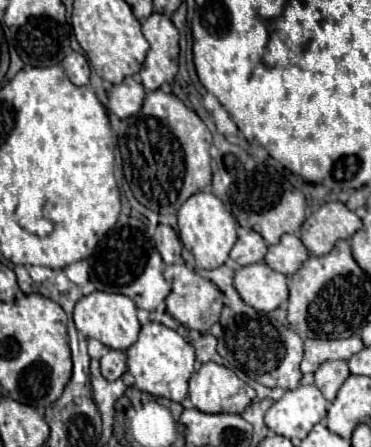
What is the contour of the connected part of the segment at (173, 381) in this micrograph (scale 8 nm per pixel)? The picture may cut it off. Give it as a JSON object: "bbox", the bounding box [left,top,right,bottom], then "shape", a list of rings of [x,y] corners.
{"bbox":[128,323,194,401],"shape":[[[162,323],[142,325],[138,341],[128,347],[128,371],[136,379],[136,387],[154,397],[166,397],[172,401],[182,401],[188,395],[188,379],[194,373],[194,347],[186,343],[174,329]]]}

